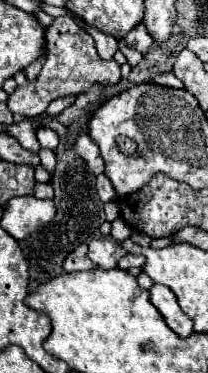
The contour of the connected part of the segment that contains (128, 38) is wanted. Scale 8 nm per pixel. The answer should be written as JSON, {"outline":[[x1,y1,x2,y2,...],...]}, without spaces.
{"outline":[[139,25,139,27,135,27,133,31,129,31,123,37,123,43,129,45,129,47,133,47,133,49,137,49,141,55,145,55,145,51,151,49,149,45,153,43,153,39,151,39,149,31,145,31,145,25]]}

